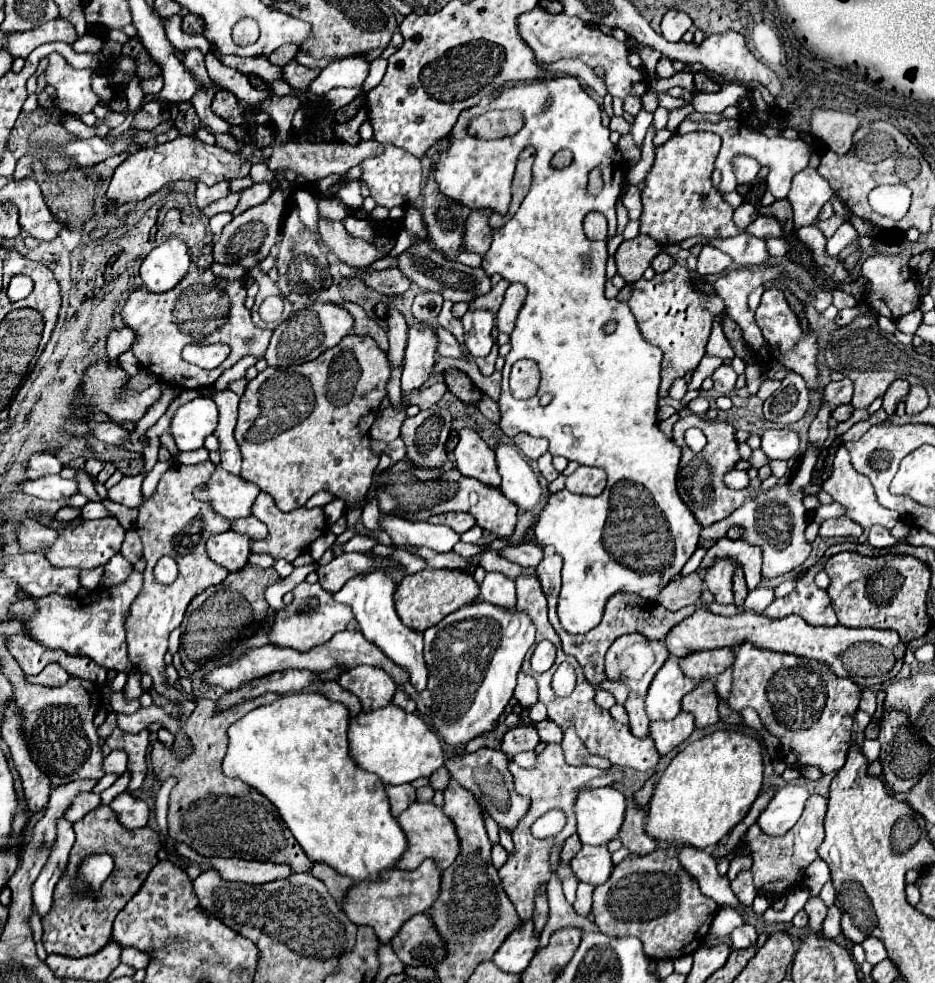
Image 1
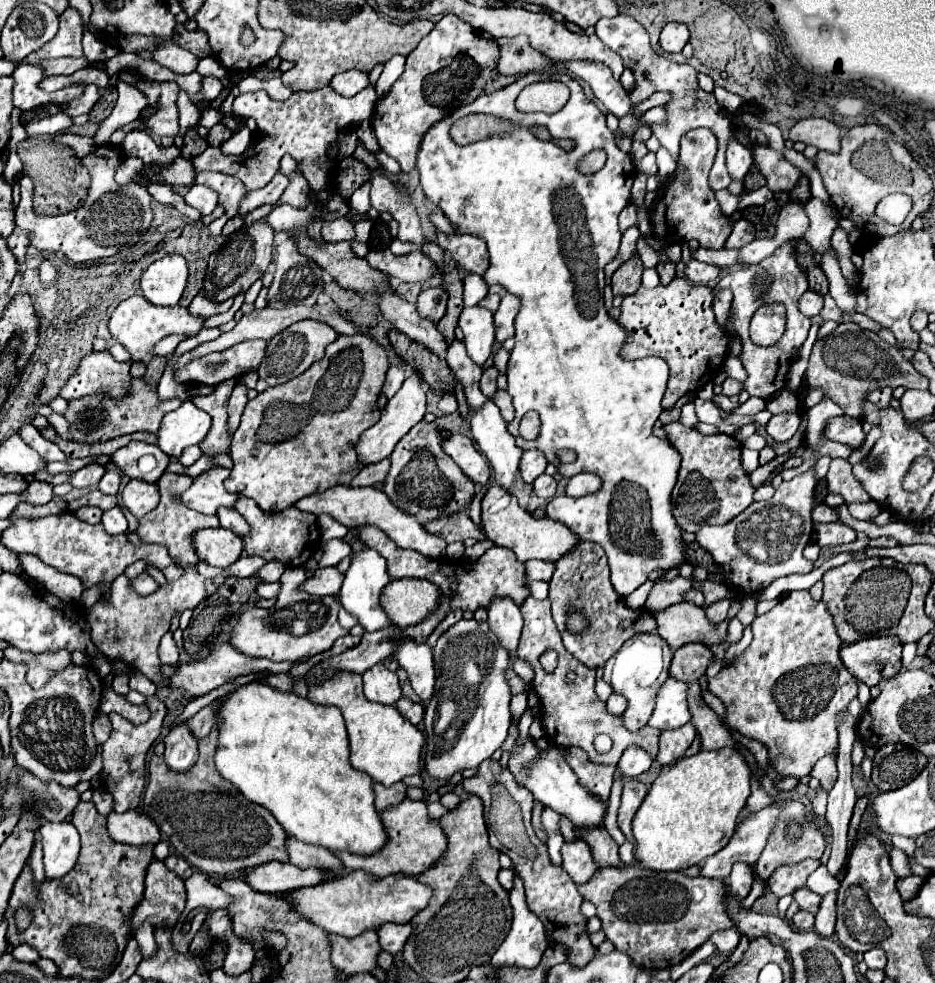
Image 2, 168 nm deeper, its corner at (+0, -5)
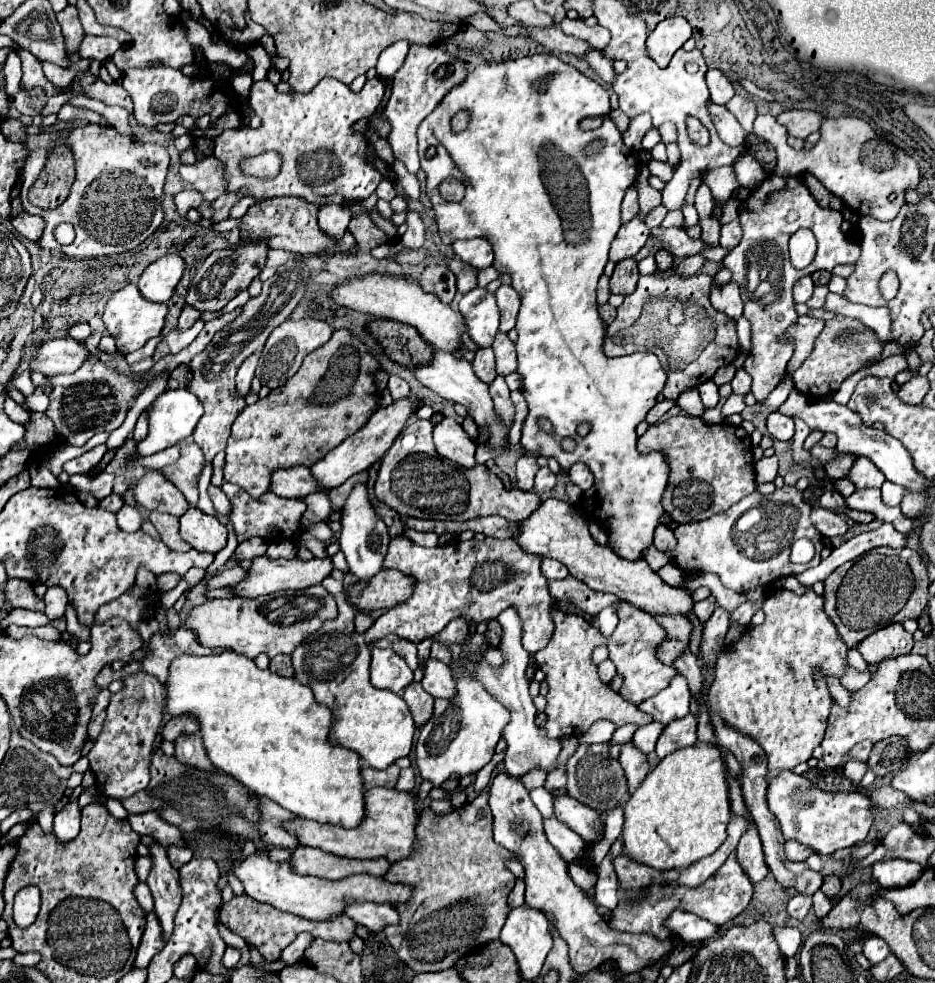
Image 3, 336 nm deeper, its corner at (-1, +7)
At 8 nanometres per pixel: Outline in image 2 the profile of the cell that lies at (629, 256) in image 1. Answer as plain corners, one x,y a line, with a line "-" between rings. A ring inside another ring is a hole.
640,256
630,258
624,266
620,266
612,276
612,292
616,296
630,296
634,294
642,284
642,260

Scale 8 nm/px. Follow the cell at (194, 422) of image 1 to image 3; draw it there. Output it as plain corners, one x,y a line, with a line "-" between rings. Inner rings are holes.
167,390
163,392
151,406
149,410
149,434
145,440
141,440
137,444
137,452
141,456
149,456
153,452
165,450
181,440
185,440
187,436
193,434
199,418
203,416
203,404
199,402
199,398
195,398
195,394
183,390

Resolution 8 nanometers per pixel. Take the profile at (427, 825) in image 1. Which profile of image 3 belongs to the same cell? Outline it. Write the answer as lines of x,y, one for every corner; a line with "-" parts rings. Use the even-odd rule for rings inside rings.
375,788
365,792
365,820
355,830
343,830
331,824
319,824
311,820
297,818
295,822
287,824
287,830
299,838
299,844
307,844
313,848
321,848
325,852
331,852
335,856
345,858
357,858
357,860
375,860
379,856
387,858
391,864
409,858
409,854
415,852
417,844
417,806
409,792
401,790
387,790
387,788

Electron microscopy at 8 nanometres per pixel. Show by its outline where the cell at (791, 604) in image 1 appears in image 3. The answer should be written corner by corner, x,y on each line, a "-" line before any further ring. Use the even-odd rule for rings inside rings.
785,588
777,590
765,600
763,612
765,622
745,630
745,634
735,644
729,644
717,658
707,702
711,710
723,716
729,726
753,738
765,750
769,770
791,770
797,764
807,762
825,736
827,718
833,706
825,678
845,676
851,668
847,662
849,648
841,640
831,618
823,612
823,598
811,588
807,588
801,596

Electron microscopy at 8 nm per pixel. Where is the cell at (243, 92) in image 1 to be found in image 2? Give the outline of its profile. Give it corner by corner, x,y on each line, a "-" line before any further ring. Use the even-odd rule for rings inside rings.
330,86
314,90
314,92
294,92
286,102
272,100
266,90
256,90
250,94
240,94
234,100
234,116
240,118
254,118
258,124
260,138
254,140
244,154
228,156
220,148
206,148
198,158
194,158
196,170
218,170
222,174
236,176
248,190
256,190
266,186
280,168
280,160
284,154
292,154
292,158
302,166
302,174
308,180
308,186
314,194
324,192
324,198
318,198
326,204
332,192
332,170
336,160
328,156
328,148
336,142
338,132
348,126
362,122
372,116
378,96
374,86
364,88
352,98
344,98
334,92

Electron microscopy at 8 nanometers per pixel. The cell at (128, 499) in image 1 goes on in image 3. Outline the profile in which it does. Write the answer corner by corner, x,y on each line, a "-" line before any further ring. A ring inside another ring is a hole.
147,470
139,478
139,482
133,486
133,498
145,510
161,506
161,512
171,512
175,516
185,514
189,506
183,494
179,494
179,490
167,478
163,478
159,470

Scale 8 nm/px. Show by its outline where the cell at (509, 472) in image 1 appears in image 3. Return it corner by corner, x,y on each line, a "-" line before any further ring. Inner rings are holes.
437,350
435,356
433,356
433,364
429,364
429,366
417,366
415,368
415,376
419,378
419,382
423,386
431,388
439,396
463,404
467,408
467,412
473,416
479,432
487,432
489,434
489,438
487,438
487,446
489,448
507,448
509,446
507,426
501,420
501,416
497,414
497,410
495,410
493,398
489,394
489,386
475,376
473,366
467,360
463,360
463,358
457,360
457,358
453,358
453,354
449,354
445,350

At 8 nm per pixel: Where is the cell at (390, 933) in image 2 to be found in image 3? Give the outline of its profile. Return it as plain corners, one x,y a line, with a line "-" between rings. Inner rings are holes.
375,902
351,904
351,906
347,906
345,914
375,934
383,932
387,926
395,926
399,922
399,914
393,906
375,904

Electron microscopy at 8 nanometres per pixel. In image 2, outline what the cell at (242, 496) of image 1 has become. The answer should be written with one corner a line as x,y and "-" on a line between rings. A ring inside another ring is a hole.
214,464
212,468
196,476
192,486
182,494
184,506
190,506
200,514
216,514
216,510
222,506
232,508
238,500
238,494
224,490
224,480
228,478
228,474
228,468

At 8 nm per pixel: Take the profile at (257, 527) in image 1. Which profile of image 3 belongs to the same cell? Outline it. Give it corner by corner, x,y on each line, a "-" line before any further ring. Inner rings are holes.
209,486
209,496
211,496
211,502
213,502
217,514
229,518
229,516
231,516
231,502
229,502
229,498
223,494
223,490
217,488
217,486

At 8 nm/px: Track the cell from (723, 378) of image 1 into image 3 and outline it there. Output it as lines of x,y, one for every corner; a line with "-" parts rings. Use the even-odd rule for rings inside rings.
739,368
739,370
735,372
733,380
731,380
731,386
733,386
733,392
737,392
737,394
747,394
749,388
751,388
751,376
749,376
743,368

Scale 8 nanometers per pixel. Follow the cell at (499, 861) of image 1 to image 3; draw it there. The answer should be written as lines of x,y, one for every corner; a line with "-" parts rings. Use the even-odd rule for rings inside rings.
517,878
515,888
513,888
513,890
511,890
511,894
509,894
509,906
511,906
511,908
517,908
517,906
521,906
521,904
523,904
523,890
525,890
523,880
521,880
521,878

